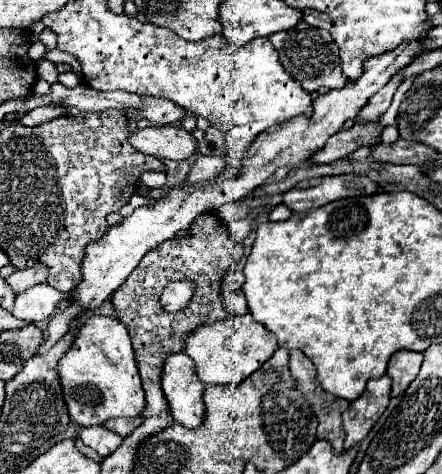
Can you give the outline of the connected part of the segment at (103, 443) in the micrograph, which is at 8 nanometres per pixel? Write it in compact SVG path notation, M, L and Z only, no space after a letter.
M89 426L89 428L81 428L79 430L79 438L83 440L85 446L93 448L101 458L107 458L109 454L113 454L123 438L117 436L115 432L107 432L105 426Z

